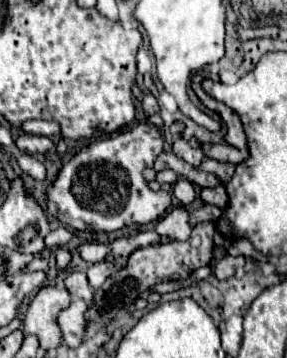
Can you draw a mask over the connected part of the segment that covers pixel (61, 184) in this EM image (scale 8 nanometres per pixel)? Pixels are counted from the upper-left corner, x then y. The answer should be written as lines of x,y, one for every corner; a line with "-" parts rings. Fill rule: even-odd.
147,123
89,143
61,167
47,189
47,211
63,225
79,231
95,229
95,233
113,233
123,227
159,221
171,205
171,195
167,191
151,191
141,173
145,167
153,167
161,151
163,137

